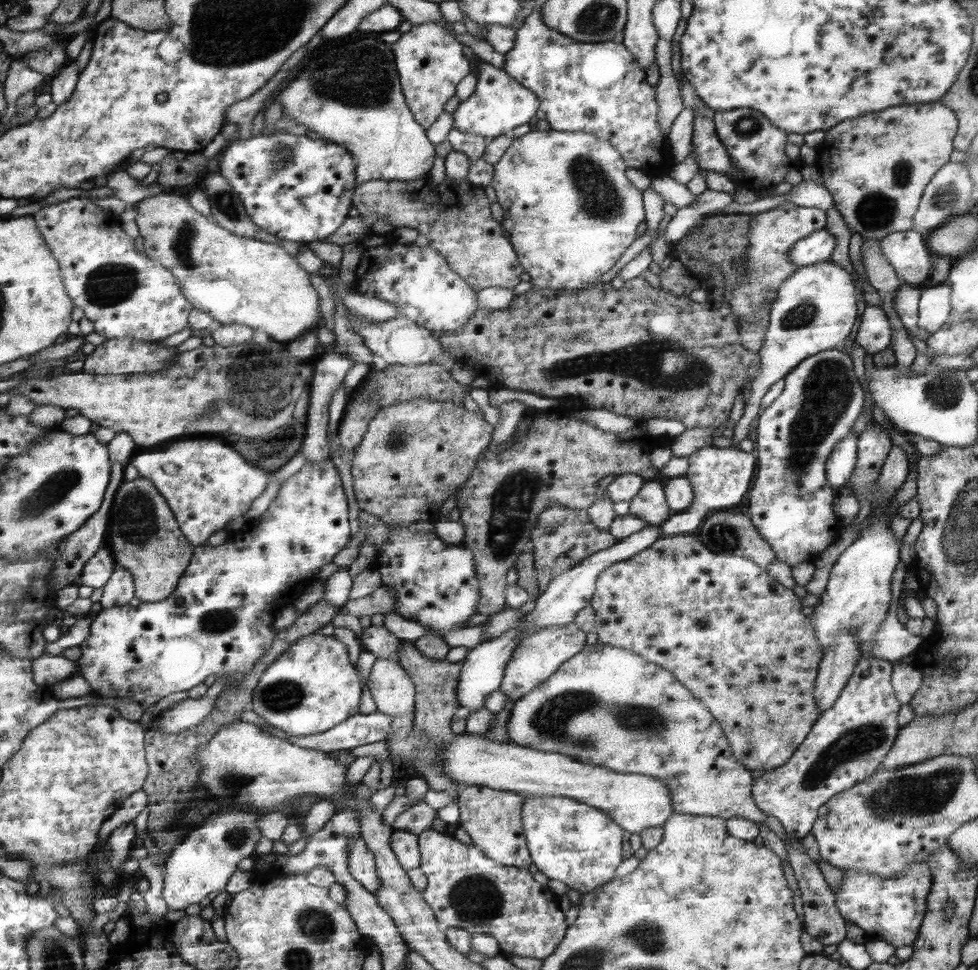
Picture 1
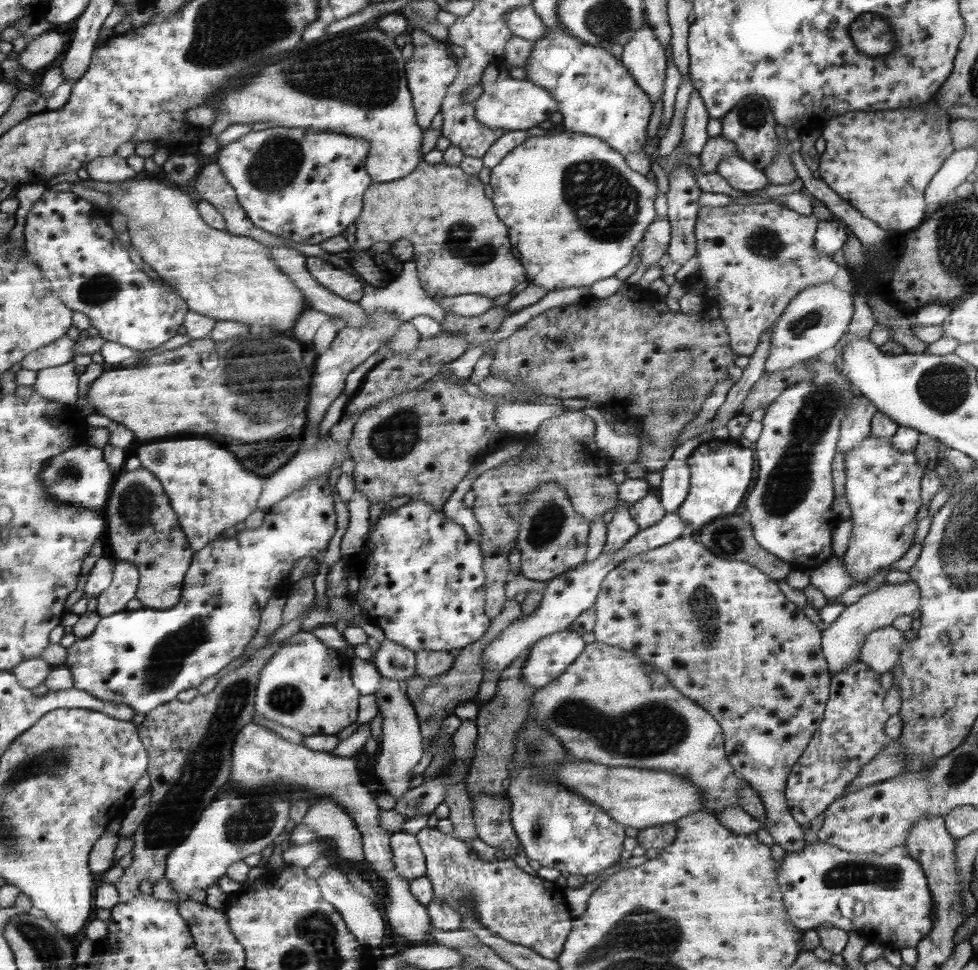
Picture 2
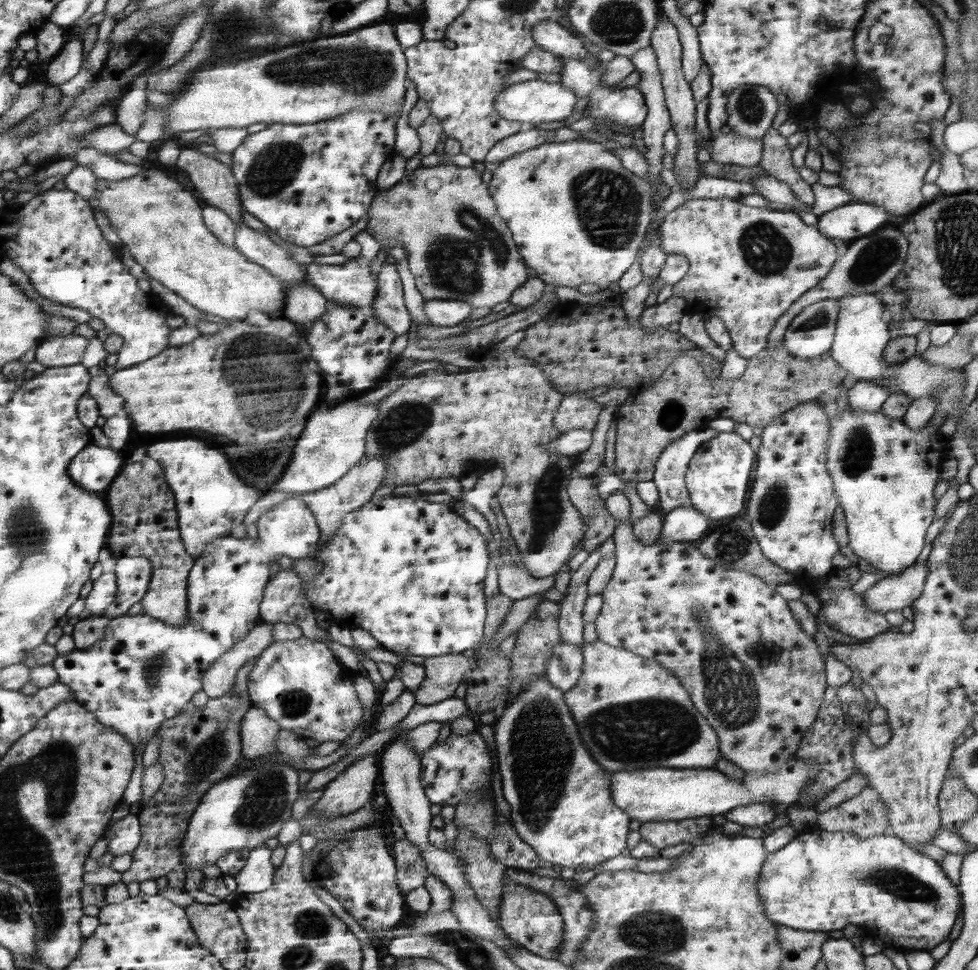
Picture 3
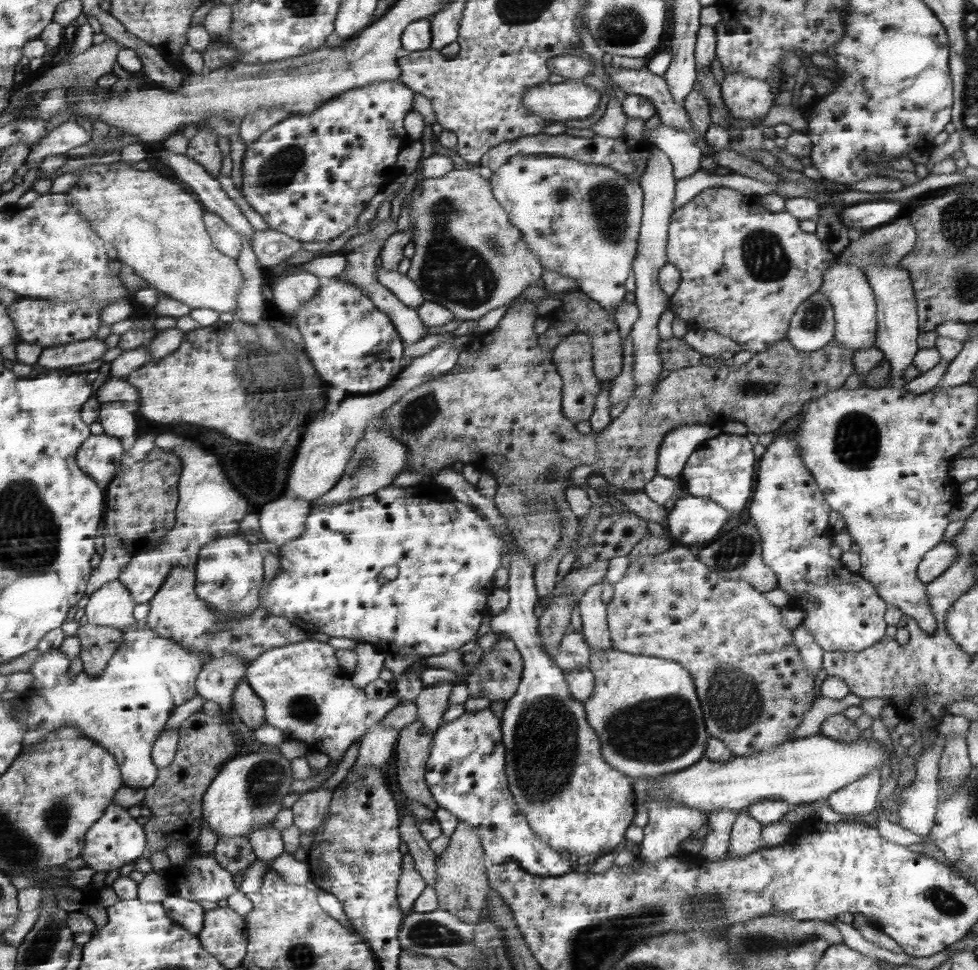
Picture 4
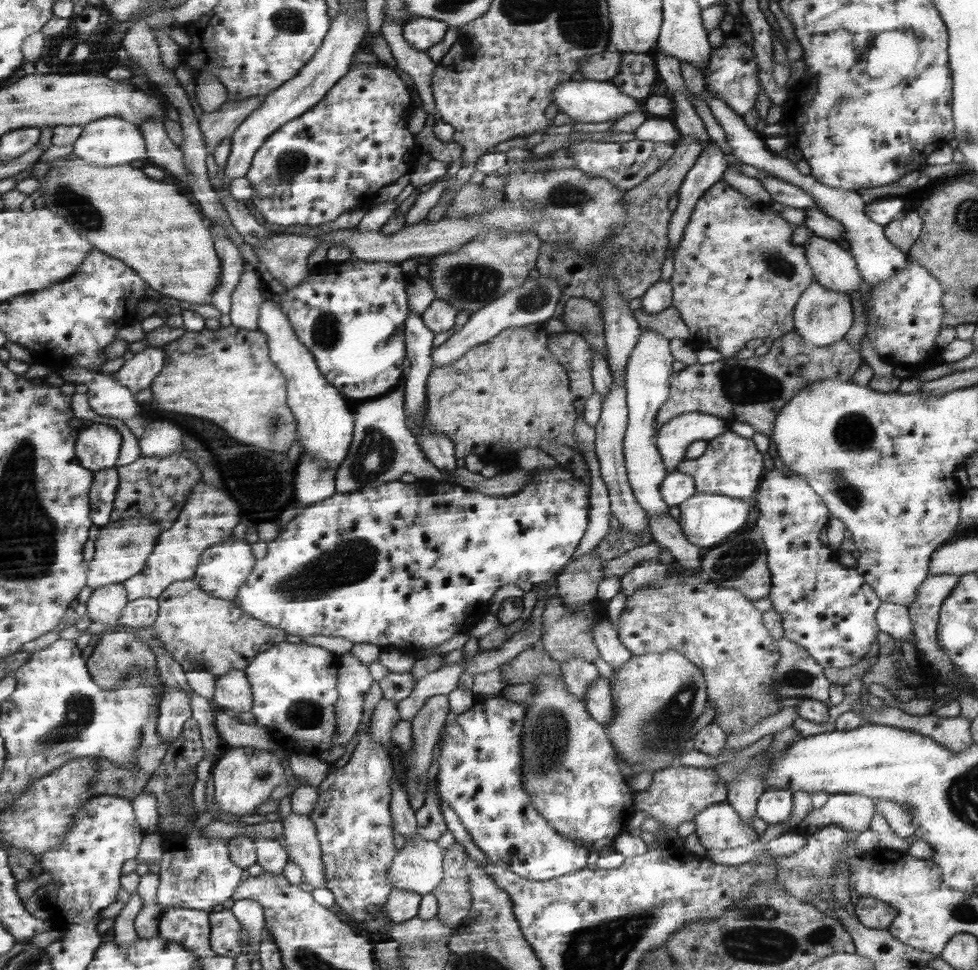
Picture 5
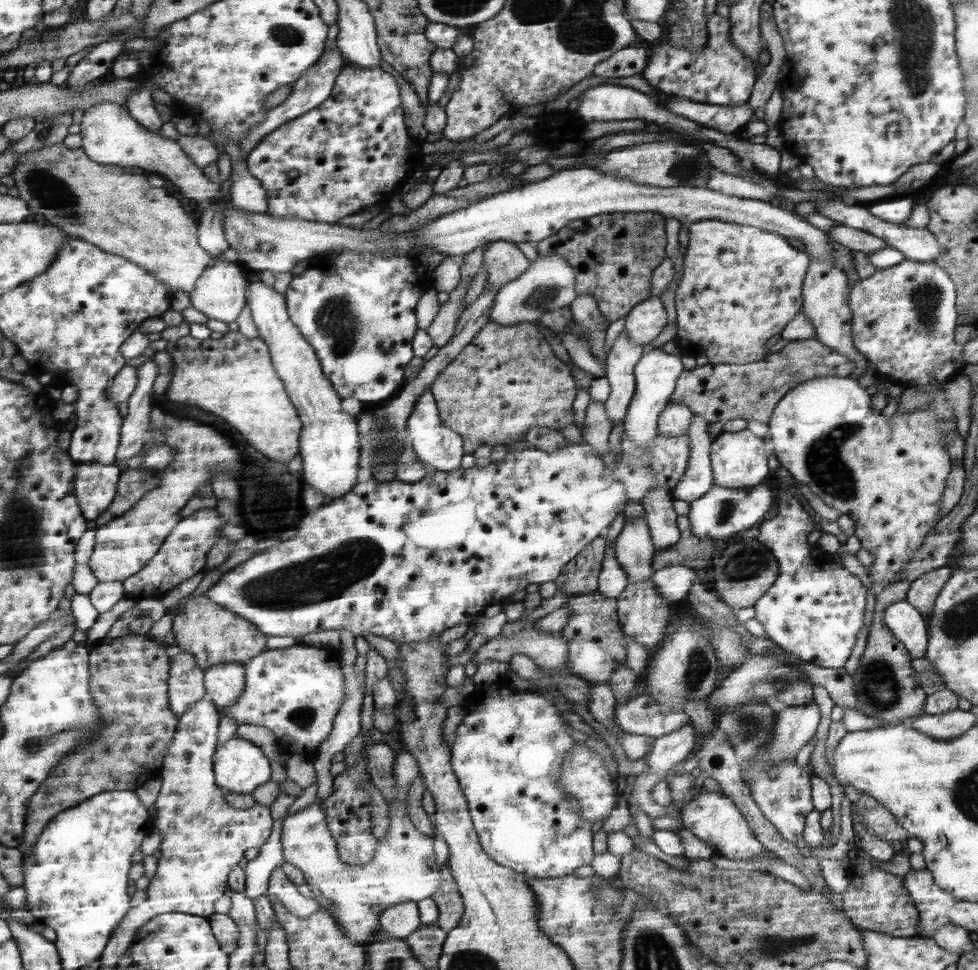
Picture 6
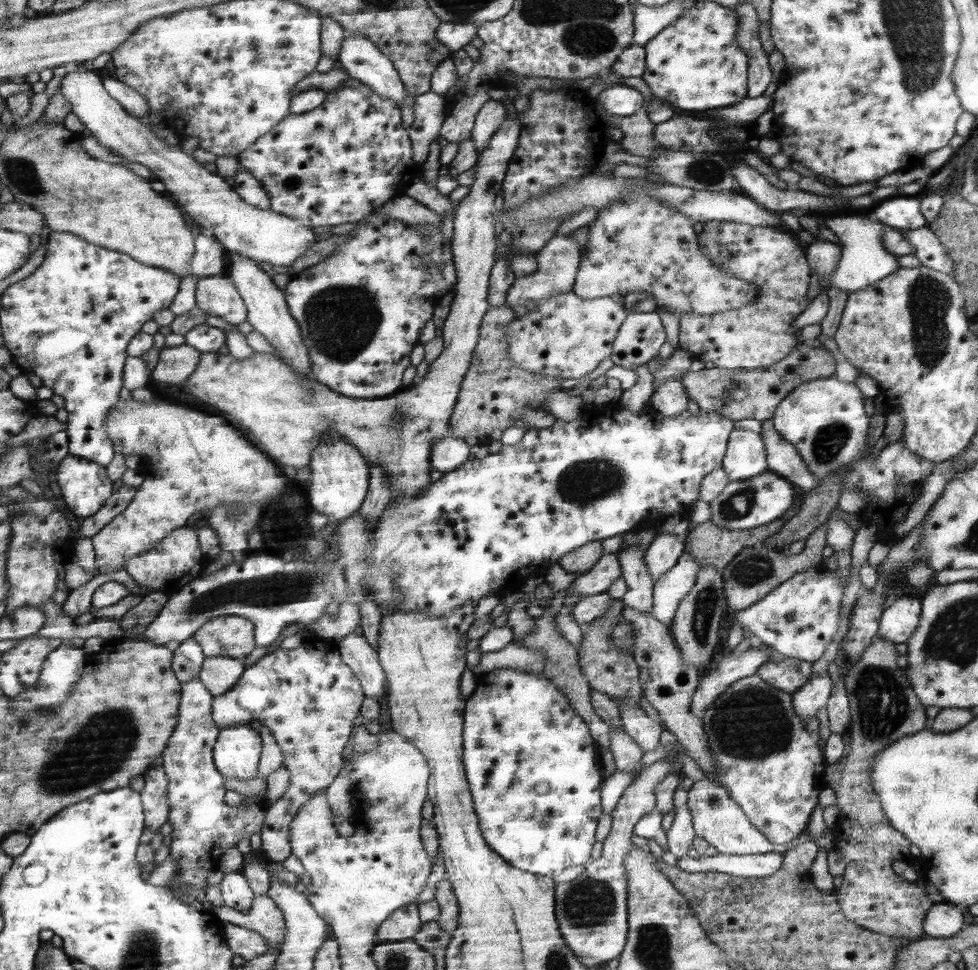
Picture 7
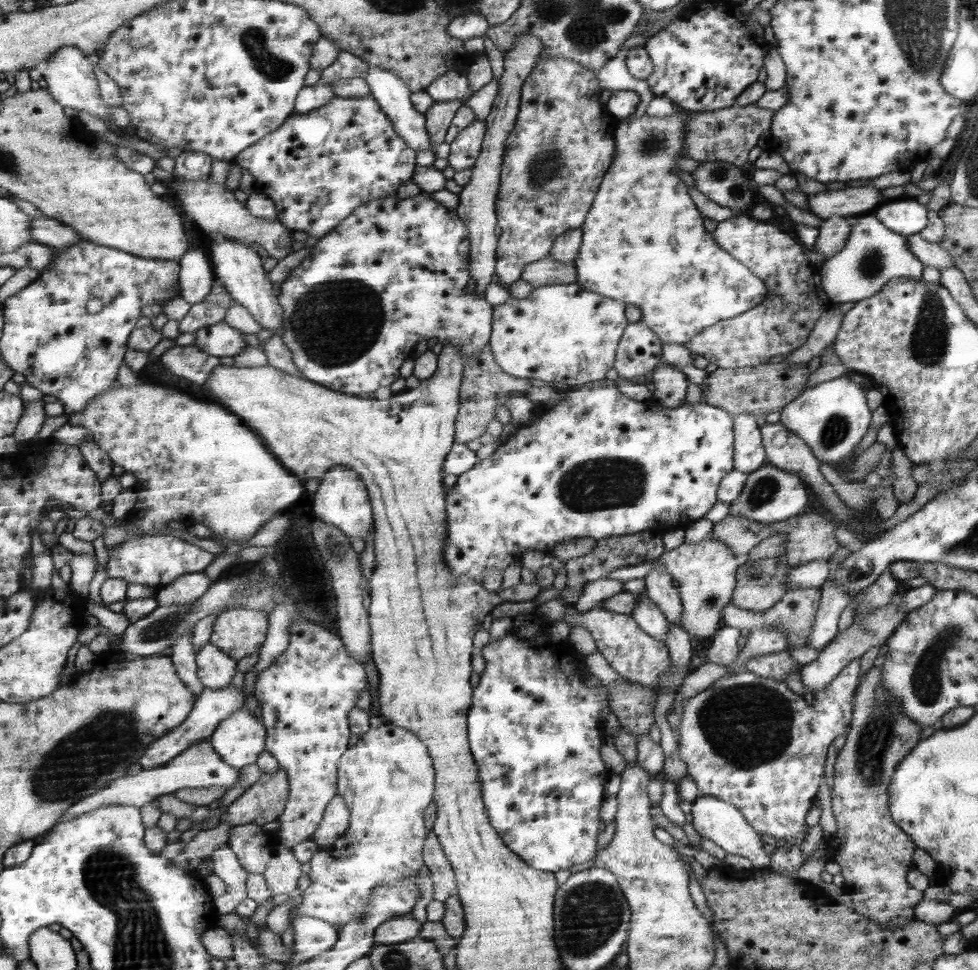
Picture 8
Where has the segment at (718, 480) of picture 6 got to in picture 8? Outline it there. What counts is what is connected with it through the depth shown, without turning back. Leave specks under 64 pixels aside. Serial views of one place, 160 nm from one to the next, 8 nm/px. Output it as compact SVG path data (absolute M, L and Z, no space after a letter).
M742 412L733 423L733 468L748 475L765 464L759 428L753 415Z

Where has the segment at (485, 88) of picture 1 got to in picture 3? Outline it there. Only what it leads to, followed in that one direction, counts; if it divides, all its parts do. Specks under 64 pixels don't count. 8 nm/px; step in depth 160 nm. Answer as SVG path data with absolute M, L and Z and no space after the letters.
M527 80L519 84L511 84L499 91L493 100L493 109L497 110L497 117L505 121L523 123L525 127L536 127L541 122L563 121L572 114L577 97L573 92L561 87L561 84L549 84L541 80Z

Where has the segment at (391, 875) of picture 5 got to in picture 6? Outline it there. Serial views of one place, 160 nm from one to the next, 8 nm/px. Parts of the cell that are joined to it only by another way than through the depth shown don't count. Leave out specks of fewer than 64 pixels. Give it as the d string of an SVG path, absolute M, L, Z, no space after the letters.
M408 751L394 753L394 777L396 780L396 799L389 802L389 824L385 836L378 840L376 851L372 860L367 864L344 864L337 856L335 842L329 834L327 824L323 816L323 810L319 806L319 798L313 800L309 808L304 808L299 812L289 812L284 817L281 826L281 846L283 846L283 858L285 862L290 862L304 872L306 882L313 888L321 891L321 894L333 902L336 906L333 916L337 919L337 924L342 928L344 935L354 943L361 944L372 942L372 932L377 925L377 916L380 912L392 904L400 902L419 902L429 899L440 887L441 869L437 866L436 855L434 852L434 840L421 834L412 821L409 820L406 812L406 796L410 780L417 774L418 766L416 759Z

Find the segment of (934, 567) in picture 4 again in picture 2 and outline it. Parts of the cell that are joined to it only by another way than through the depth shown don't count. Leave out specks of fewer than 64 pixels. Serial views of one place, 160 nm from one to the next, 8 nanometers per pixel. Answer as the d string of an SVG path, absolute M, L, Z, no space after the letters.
M908 578L905 583L899 585L884 583L876 590L861 596L855 604L846 606L837 619L826 626L821 635L820 647L823 649L824 659L827 660L828 674L839 674L855 664L867 635L883 626L890 626L899 616L911 615L918 608L919 600L918 587Z

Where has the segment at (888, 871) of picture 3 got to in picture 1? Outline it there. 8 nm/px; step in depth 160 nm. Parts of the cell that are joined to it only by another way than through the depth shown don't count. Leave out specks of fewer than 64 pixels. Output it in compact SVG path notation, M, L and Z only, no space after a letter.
M912 862L891 878L869 872L843 871L841 885L834 894L837 910L843 920L859 926L868 939L882 940L893 948L912 946L923 922L933 876L925 862Z

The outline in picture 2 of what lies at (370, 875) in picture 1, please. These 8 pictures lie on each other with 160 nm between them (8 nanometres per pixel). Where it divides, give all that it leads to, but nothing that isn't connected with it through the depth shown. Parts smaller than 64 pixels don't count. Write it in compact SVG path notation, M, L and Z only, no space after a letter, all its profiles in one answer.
M321 799L310 806L303 823L313 830L315 837L333 840L337 856L343 862L356 866L364 862L361 834L357 831L357 824L346 814L344 808L340 808L332 800Z

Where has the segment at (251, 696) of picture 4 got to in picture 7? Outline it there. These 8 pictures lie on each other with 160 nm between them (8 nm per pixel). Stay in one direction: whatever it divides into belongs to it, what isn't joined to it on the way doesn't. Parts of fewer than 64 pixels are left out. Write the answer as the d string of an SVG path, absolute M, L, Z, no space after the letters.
M212 656L205 659L199 679L215 698L229 693L239 683L245 671L242 659Z

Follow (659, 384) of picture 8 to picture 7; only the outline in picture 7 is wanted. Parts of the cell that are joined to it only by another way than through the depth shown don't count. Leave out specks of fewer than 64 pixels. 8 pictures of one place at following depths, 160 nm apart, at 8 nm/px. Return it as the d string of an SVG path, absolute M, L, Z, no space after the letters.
M672 376L653 391L649 404L659 416L677 416L686 411L688 401L680 379Z

